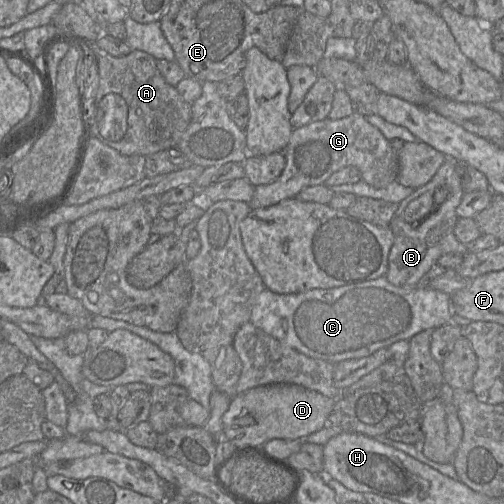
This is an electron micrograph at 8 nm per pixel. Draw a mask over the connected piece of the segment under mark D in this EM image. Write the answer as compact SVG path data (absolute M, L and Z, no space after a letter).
M295 384L258 386L231 399L222 417L222 437L235 446L264 445L272 439L304 439L328 424L335 403L333 398Z

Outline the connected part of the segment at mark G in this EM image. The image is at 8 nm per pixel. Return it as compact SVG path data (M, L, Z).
M358 111L338 120L327 117L293 129L283 154L285 168L274 181L255 186L253 197L248 203L251 210L294 198L306 187L324 184L329 176L346 166L356 167L361 173L361 179L376 189L397 180L398 152L381 131Z

